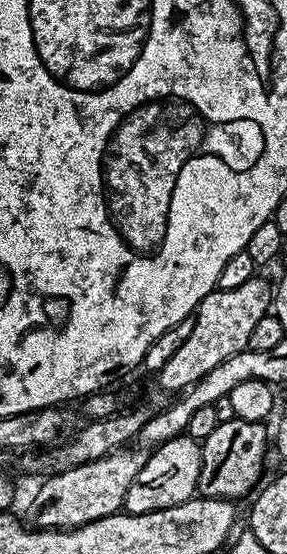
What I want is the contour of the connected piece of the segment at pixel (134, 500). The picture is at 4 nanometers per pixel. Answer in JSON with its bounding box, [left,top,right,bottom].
[124,434,201,516]

